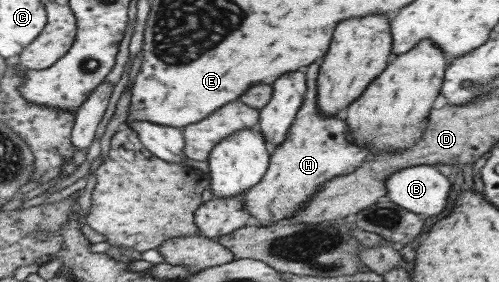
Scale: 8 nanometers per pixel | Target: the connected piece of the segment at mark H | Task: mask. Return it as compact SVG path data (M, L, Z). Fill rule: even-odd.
M319 61L307 65L305 69L306 93L301 107L285 133L285 141L270 150L268 166L263 177L243 193L243 209L253 220L259 221L259 226L282 223L287 217L297 213L317 193L321 183L337 175L352 173L362 164L363 159L371 156L367 147L357 147L349 141L345 121L339 121L337 116L325 117L319 113L319 107L315 103L318 64Z

